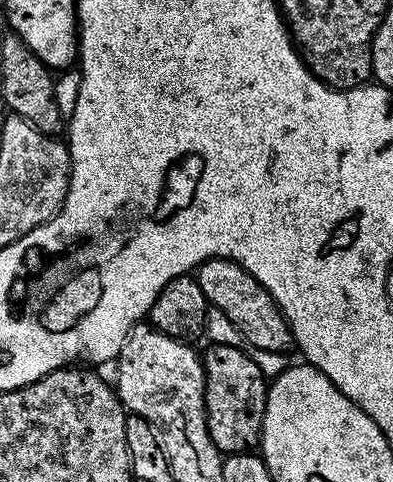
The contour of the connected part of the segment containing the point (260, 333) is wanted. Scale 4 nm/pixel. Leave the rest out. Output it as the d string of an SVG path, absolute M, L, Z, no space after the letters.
M211 257L198 266L194 279L205 291L205 299L210 307L222 312L233 323L244 342L261 351L273 351L286 354L292 348L291 328L283 318L275 300L237 263L225 261L222 257Z

